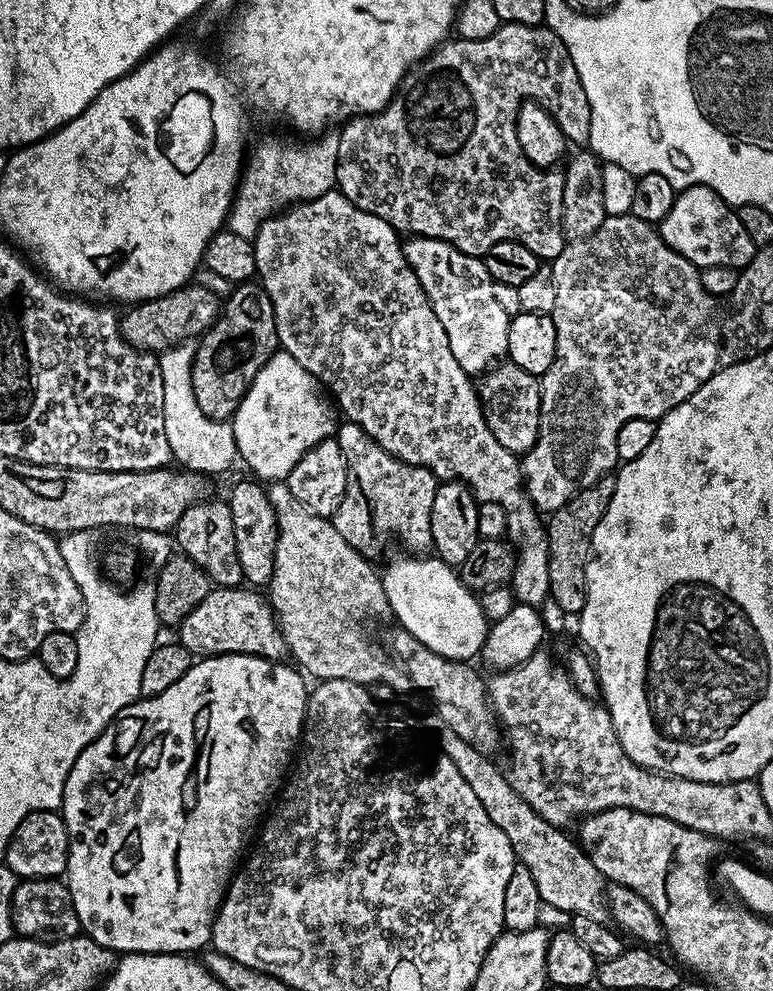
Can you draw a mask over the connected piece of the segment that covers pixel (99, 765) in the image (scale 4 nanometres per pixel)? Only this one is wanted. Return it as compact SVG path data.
M209 656L197 659L191 670L178 678L178 682L170 686L170 690L162 690L162 694L157 696L141 698L125 708L119 718L104 727L104 732L98 739L90 742L90 746L86 746L82 754L78 754L78 762L74 762L66 778L62 815L68 831L66 883L83 935L117 954L196 954L196 951L199 953L211 941L216 911L220 909L220 902L224 899L224 893L227 892L237 871L238 861L245 851L244 835L261 823L266 809L273 803L281 787L282 777L293 763L300 733L304 731L304 711L308 705L310 688L309 685L304 685L305 677L295 667L287 668L286 665L284 662L264 660L260 656Z

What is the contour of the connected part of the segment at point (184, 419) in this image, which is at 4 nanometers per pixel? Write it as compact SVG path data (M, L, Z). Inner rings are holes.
M184 341L159 355L159 370L162 371L163 425L170 444L172 457L183 469L203 476L220 474L231 468L239 452L233 428L229 421L209 418L198 406L193 390L193 358L196 347L193 341Z

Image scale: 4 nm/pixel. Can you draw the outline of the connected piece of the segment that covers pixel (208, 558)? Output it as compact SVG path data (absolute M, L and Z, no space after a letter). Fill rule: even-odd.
M205 499L190 506L182 518L178 518L174 529L174 544L181 553L189 556L211 578L213 585L235 588L244 580L242 562L238 562L238 546L234 542L234 522L230 506L223 499Z

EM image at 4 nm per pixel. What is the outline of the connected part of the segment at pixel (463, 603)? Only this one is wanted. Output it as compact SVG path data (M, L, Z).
M404 554L388 569L383 569L384 593L391 615L397 616L399 627L418 638L434 654L451 660L471 661L481 655L488 637L490 621L482 614L477 593L460 581L457 569L438 558L417 558Z

